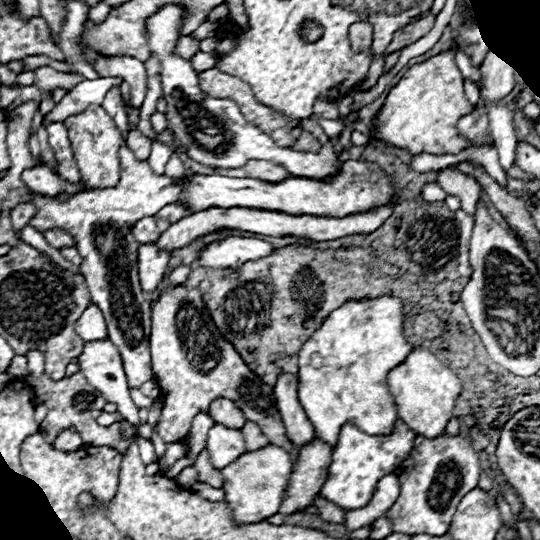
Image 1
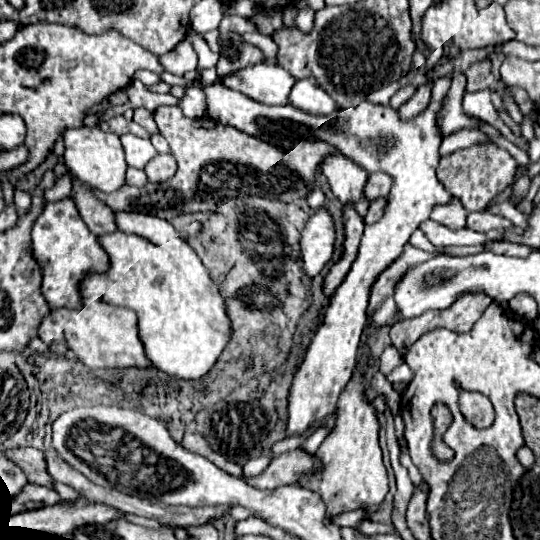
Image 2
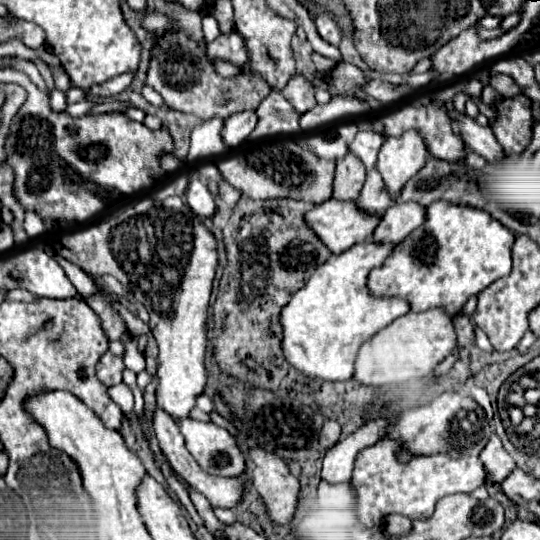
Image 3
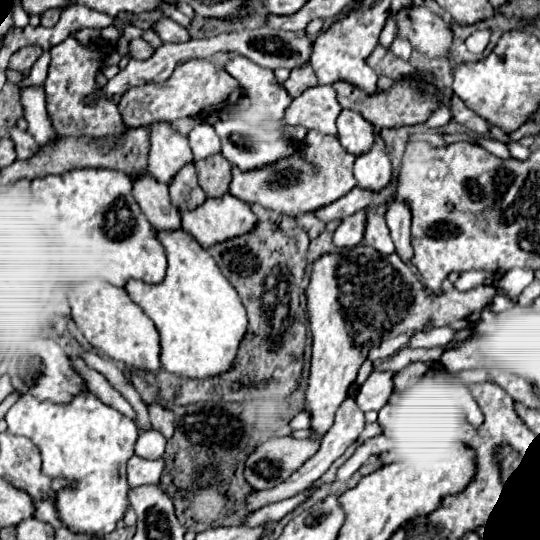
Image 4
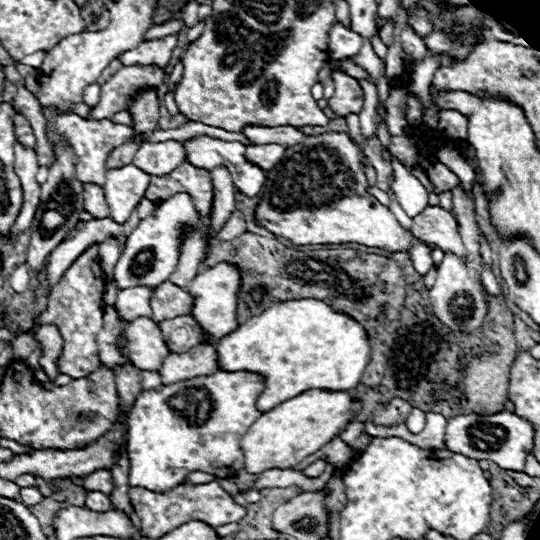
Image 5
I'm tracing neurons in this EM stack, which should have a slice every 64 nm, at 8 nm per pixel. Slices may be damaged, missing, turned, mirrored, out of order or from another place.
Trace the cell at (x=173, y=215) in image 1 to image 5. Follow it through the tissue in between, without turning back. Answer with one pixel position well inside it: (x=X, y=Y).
(x=261, y=51)

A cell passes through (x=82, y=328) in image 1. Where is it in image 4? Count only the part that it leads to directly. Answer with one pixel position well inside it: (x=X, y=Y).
(x=373, y=171)

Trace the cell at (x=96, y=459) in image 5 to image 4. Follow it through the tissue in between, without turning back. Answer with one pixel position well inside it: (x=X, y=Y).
(x=34, y=99)

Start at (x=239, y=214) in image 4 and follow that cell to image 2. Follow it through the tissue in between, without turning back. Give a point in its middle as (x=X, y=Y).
(x=161, y=234)

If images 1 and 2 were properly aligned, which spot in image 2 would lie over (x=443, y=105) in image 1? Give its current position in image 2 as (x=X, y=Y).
(x=337, y=495)

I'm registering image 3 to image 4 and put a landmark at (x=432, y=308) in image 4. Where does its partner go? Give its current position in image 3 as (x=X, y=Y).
(x=95, y=243)

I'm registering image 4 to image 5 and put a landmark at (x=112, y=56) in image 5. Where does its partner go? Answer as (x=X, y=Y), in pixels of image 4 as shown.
(x=444, y=68)

